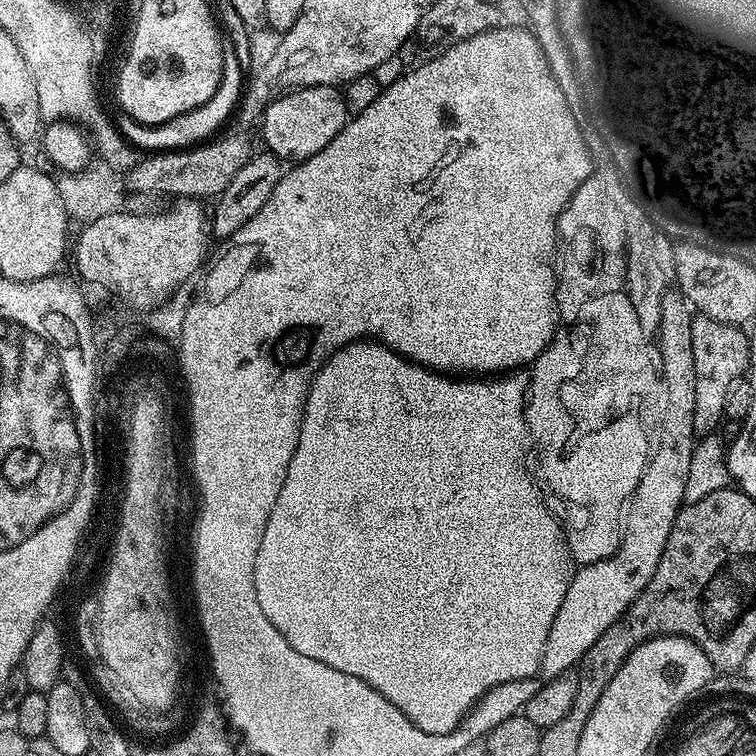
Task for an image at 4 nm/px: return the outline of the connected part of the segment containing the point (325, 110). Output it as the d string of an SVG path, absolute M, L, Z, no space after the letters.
M310 86L309 88L298 88L284 93L283 96L276 97L265 106L262 117L262 128L264 124L263 147L281 162L299 162L322 151L340 133L349 119L348 108L344 104L344 97L339 87Z

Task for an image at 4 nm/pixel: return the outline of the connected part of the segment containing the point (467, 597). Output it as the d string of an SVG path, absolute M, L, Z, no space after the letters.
M365 338L355 340L345 348L339 348L321 368L316 369L316 375L311 377L308 385L308 396L302 401L302 415L300 417L300 433L298 446L292 449L290 470L286 470L286 482L282 482L282 490L278 494L278 502L274 502L274 510L270 510L270 518L266 522L266 530L262 534L262 542L258 546L258 558L252 560L252 593L258 598L258 606L262 606L262 614L274 622L274 626L283 637L298 650L298 654L306 654L306 658L314 658L316 662L325 663L342 674L360 677L375 692L381 692L387 703L404 715L426 734L446 734L460 727L473 708L479 704L487 692L496 686L519 680L531 680L541 671L544 663L544 651L550 634L550 626L554 626L554 618L558 614L558 606L566 598L566 590L570 590L570 582L574 578L578 567L568 549L568 539L564 537L564 530L559 520L541 496L539 488L534 483L526 468L526 454L529 443L525 442L523 431L518 426L524 416L524 407L530 391L530 376L524 370L512 370L507 374L497 375L495 378L453 378L451 375L438 372L434 368L426 368L423 364L416 364L405 356L395 352L387 344L375 339Z

